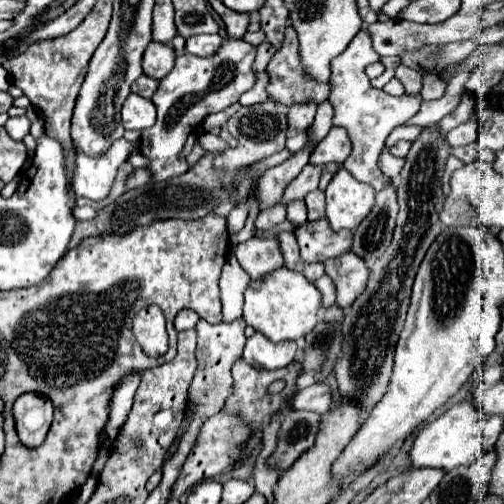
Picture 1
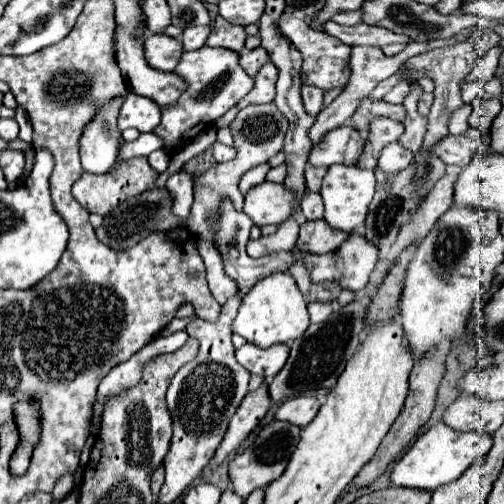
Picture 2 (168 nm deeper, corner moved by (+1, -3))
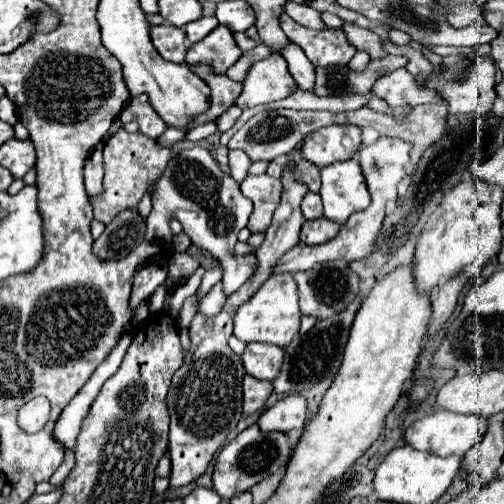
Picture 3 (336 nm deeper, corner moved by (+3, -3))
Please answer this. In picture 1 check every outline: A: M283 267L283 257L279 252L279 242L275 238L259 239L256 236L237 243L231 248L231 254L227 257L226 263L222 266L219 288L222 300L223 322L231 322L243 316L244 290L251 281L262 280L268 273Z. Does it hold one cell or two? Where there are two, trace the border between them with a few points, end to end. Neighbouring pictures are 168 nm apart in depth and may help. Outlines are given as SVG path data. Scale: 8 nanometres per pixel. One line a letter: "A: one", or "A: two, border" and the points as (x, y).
A: two, border (231, 253), (240, 268), (251, 280)

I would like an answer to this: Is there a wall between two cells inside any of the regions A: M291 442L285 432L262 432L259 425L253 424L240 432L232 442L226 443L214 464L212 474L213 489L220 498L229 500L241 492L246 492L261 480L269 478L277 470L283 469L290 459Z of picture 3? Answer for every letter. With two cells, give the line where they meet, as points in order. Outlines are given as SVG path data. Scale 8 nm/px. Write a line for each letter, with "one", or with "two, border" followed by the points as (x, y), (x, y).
A: one

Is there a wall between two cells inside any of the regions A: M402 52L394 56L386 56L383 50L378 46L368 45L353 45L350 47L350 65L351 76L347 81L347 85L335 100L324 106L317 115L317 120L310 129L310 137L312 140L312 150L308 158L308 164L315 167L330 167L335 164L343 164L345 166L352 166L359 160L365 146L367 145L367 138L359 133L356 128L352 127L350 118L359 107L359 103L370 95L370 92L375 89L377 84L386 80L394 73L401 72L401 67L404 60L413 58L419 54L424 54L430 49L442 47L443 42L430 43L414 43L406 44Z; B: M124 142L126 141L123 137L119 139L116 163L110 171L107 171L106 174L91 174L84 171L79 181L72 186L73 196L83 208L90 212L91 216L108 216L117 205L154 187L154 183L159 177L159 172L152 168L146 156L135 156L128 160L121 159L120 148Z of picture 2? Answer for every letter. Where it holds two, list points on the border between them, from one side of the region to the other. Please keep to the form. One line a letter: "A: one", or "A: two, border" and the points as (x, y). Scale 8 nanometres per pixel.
A: two, border (350, 124), (333, 127), (314, 145)
B: one

